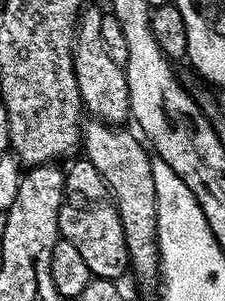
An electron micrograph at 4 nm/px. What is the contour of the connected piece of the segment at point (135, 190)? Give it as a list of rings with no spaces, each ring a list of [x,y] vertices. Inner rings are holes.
[[[91,119],[82,129],[80,148],[85,159],[96,166],[100,178],[110,188],[114,205],[124,226],[124,242],[128,246],[129,271],[135,272],[144,283],[155,283],[158,271],[158,203],[156,184],[152,182],[152,156],[147,145],[137,135],[133,136],[122,126],[111,126],[101,120]]]

